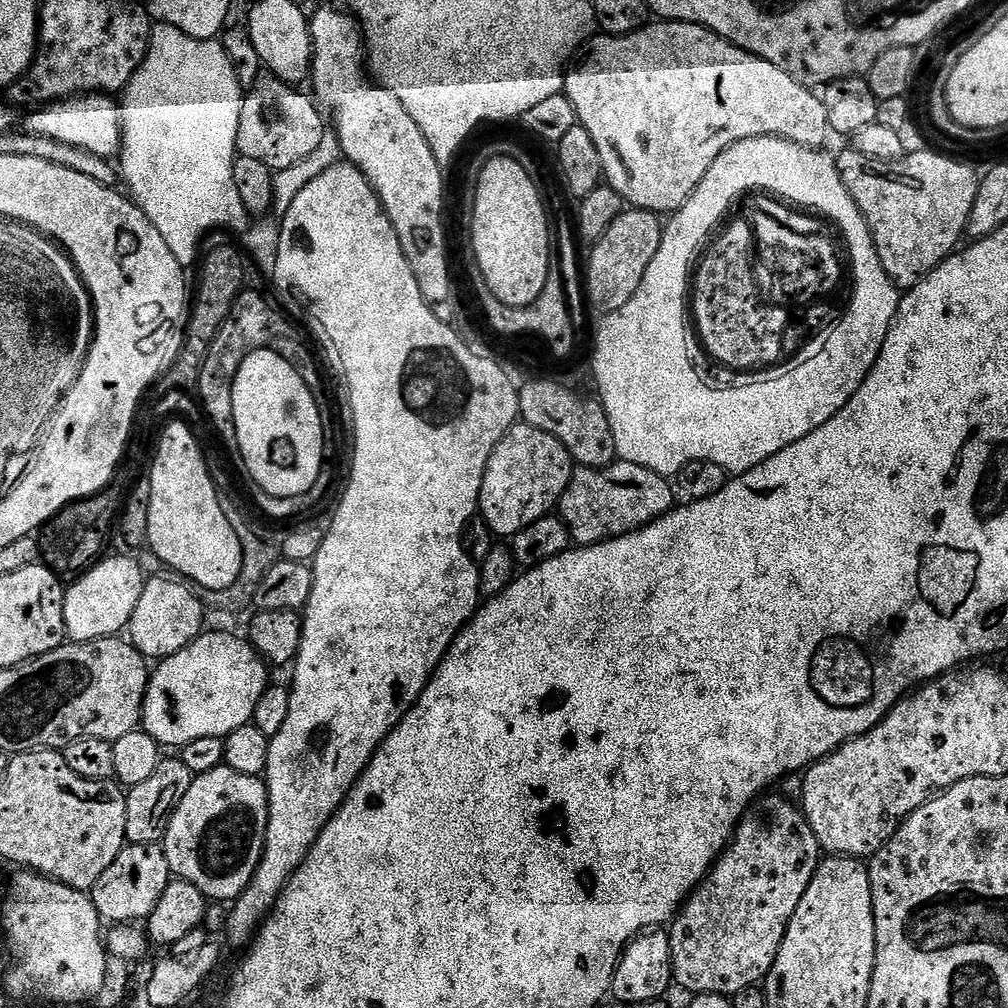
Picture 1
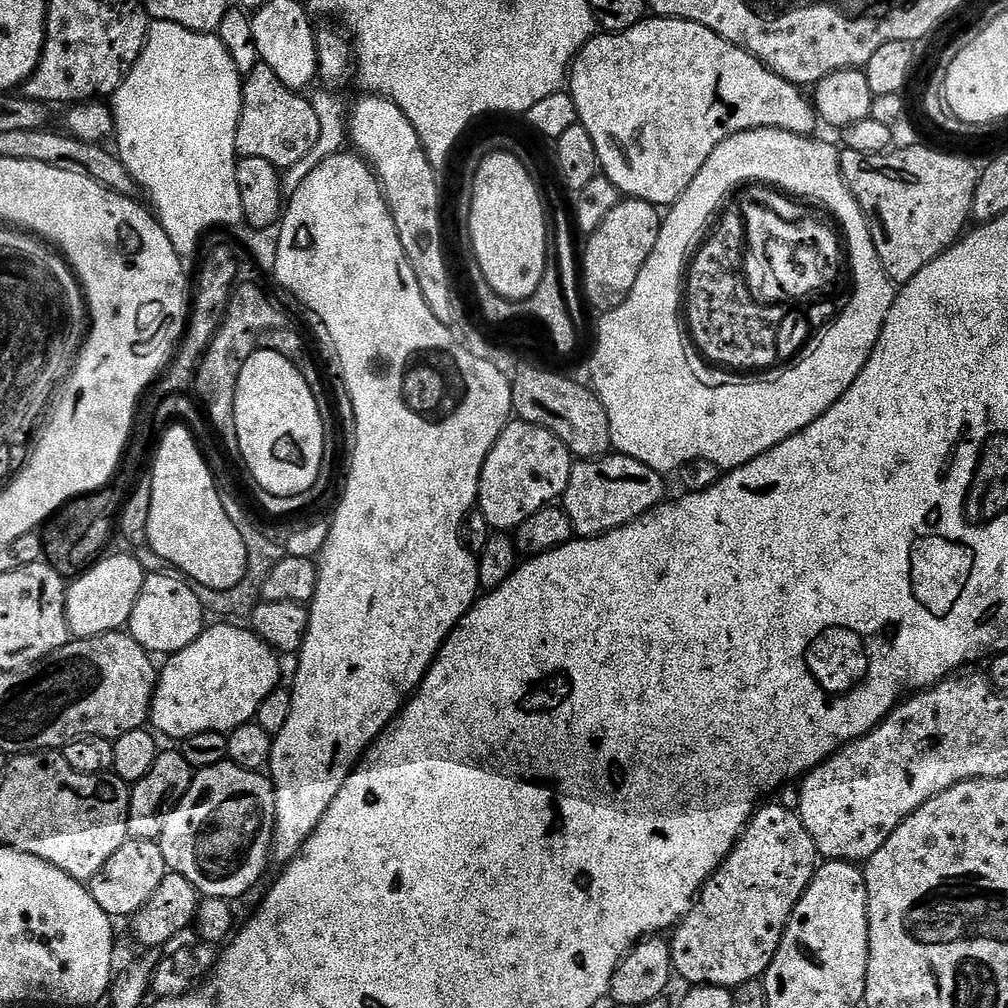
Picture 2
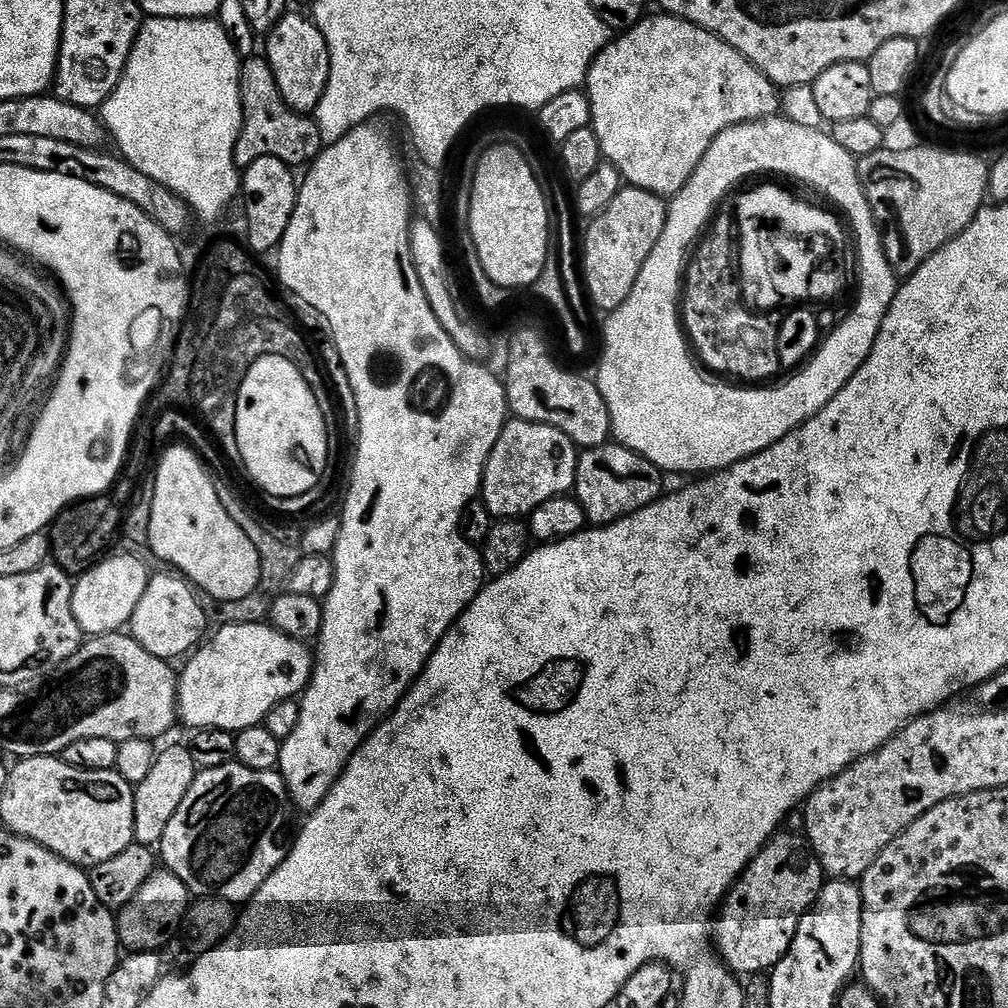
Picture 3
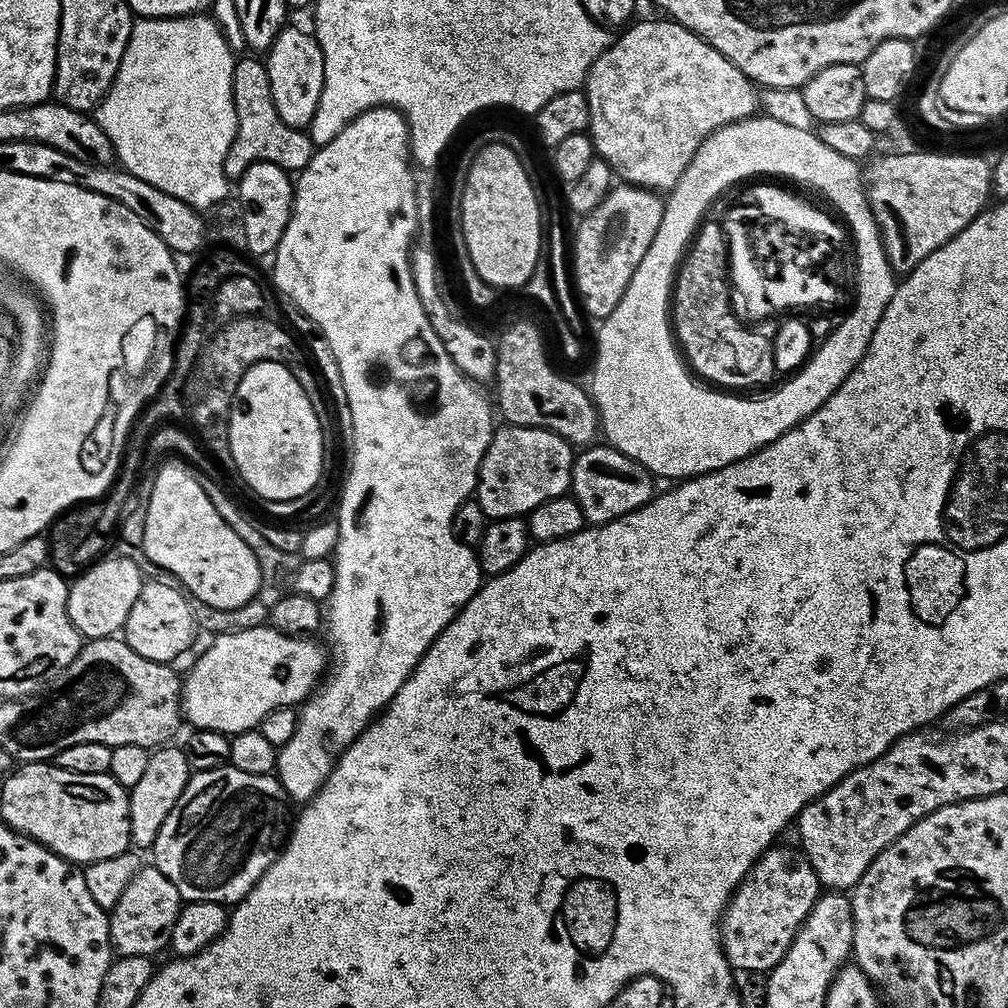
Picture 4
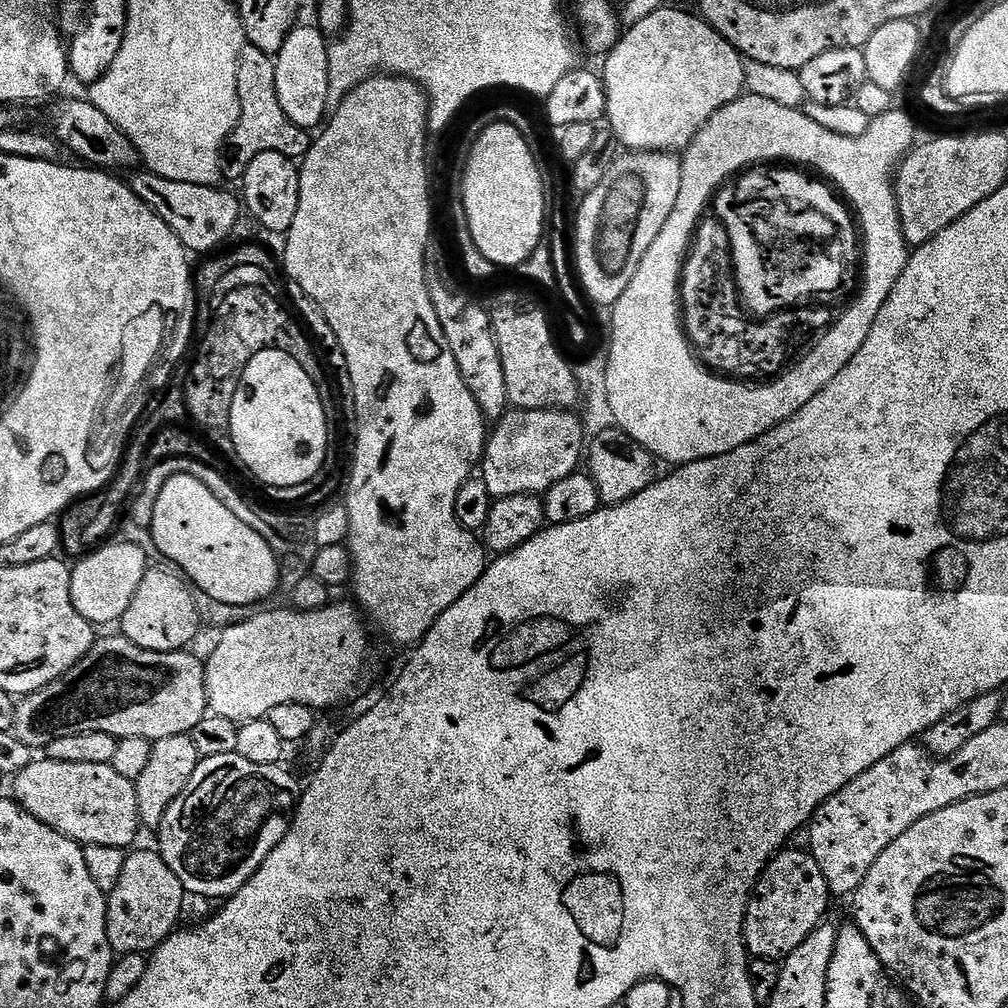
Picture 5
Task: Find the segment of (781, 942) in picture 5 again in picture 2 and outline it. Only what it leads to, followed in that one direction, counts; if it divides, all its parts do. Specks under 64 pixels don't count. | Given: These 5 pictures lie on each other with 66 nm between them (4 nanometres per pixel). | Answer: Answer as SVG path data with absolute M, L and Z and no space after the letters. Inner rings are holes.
M765 803L748 821L744 835L717 868L708 883L700 889L698 899L679 925L680 952L678 948L678 976L688 986L716 984L719 988L736 990L739 984L759 981L772 964L774 954L784 937L794 906L806 894L818 867L818 853L814 838L800 821L799 815L780 804Z

